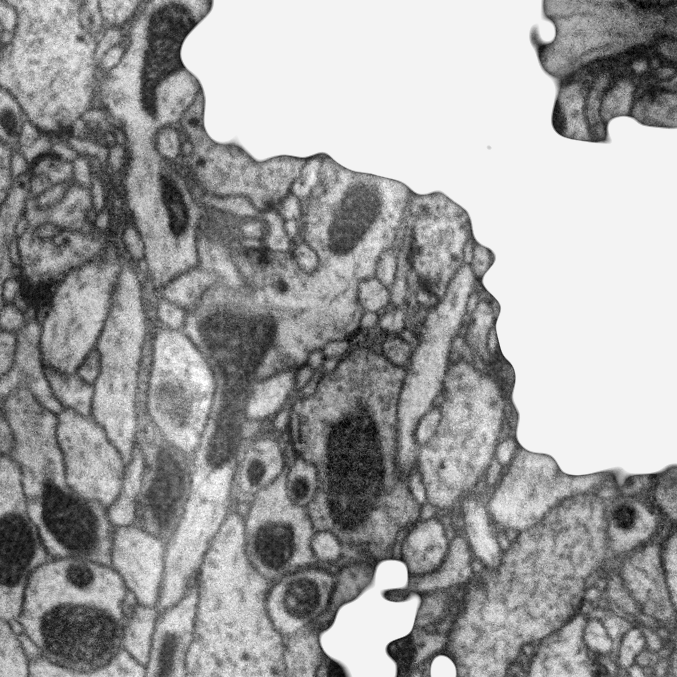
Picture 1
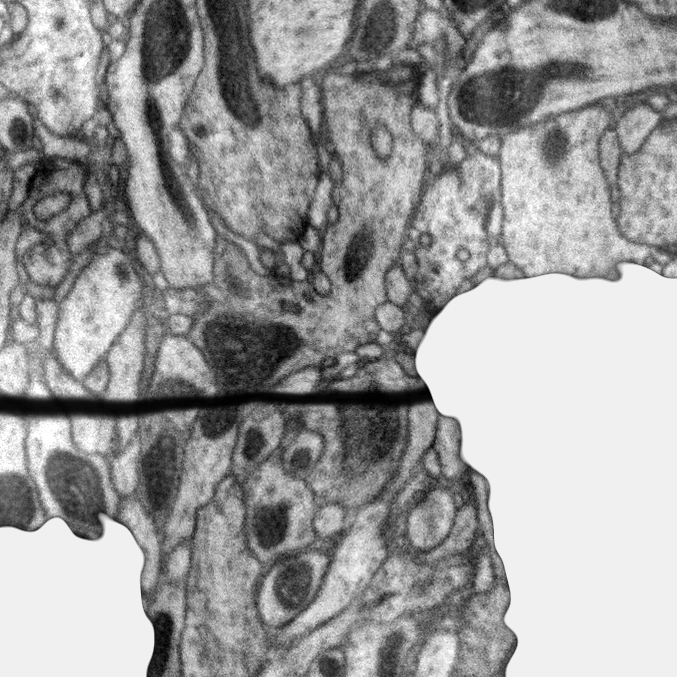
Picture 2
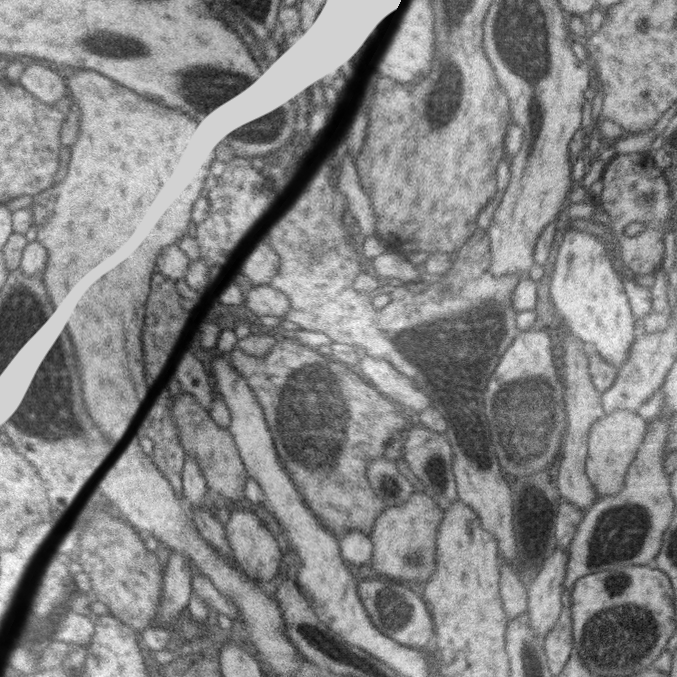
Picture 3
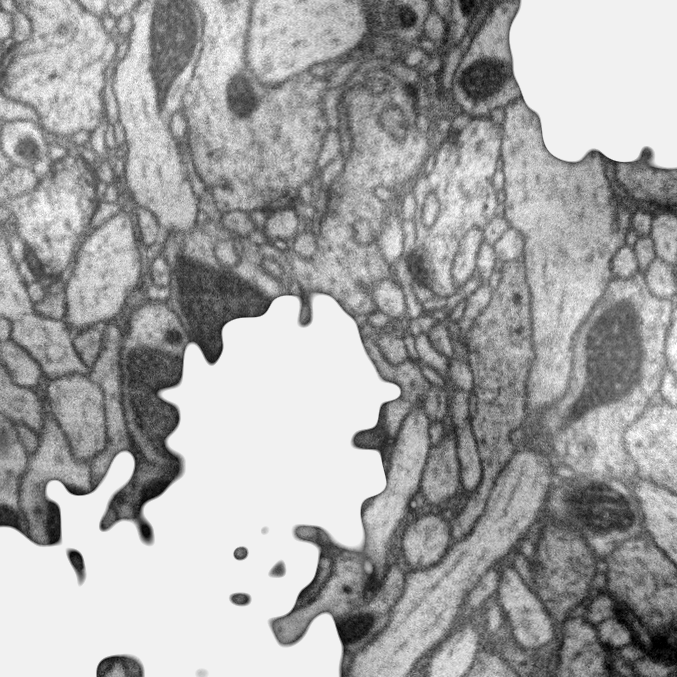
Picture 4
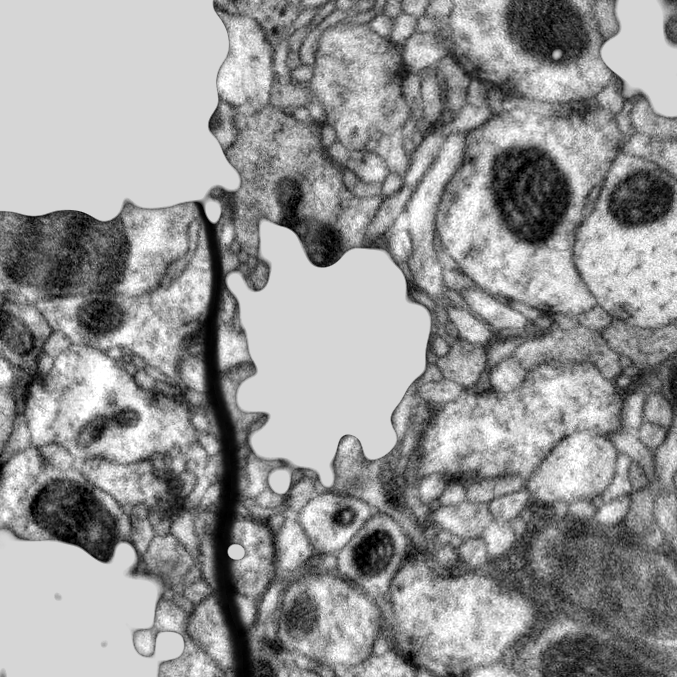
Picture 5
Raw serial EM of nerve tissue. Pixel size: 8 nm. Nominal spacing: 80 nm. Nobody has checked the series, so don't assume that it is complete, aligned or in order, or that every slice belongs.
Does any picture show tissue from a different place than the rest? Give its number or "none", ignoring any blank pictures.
5

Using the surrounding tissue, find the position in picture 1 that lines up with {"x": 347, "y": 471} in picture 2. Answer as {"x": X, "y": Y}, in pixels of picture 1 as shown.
{"x": 342, "y": 503}

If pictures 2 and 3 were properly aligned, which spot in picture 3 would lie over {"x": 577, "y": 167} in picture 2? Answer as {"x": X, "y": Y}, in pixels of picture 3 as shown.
{"x": 111, "y": 134}

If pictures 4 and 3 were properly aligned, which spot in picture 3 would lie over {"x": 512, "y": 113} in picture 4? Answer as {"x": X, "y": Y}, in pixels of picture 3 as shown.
{"x": 188, "y": 125}

